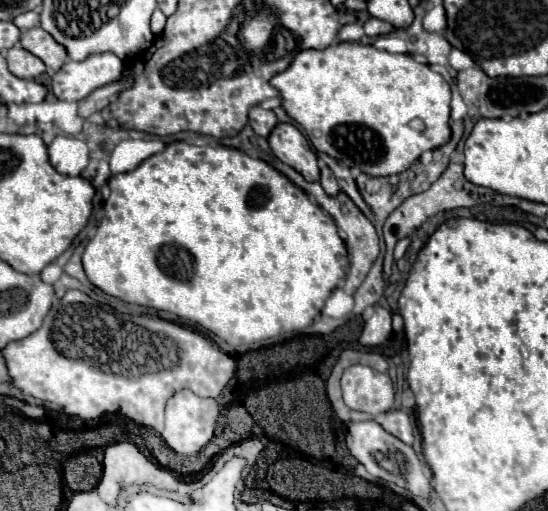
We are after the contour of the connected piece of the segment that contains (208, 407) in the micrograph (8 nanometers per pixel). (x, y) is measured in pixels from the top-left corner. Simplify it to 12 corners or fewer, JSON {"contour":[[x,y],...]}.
{"contour":[[190,390],[166,404],[164,442],[196,454],[214,436],[218,400]]}

